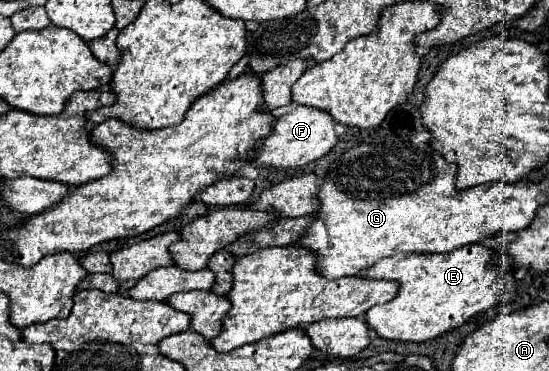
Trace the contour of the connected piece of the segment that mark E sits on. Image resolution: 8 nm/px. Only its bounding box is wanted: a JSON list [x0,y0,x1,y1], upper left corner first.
[362,244,516,342]

